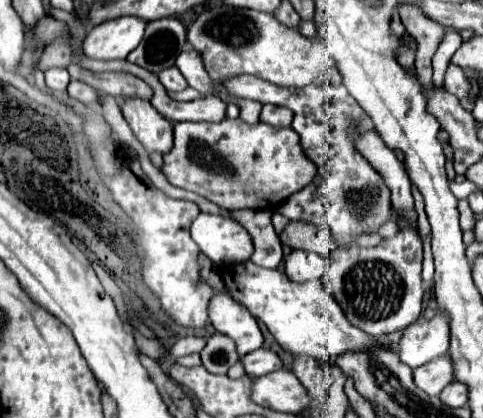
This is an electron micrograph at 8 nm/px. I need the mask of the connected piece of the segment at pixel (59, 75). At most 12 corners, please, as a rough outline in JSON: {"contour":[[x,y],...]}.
{"contour":[[64,68],[46,70],[46,84],[64,92],[70,82]]}

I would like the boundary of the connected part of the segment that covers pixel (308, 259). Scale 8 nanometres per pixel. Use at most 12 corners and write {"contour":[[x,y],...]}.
{"contour":[[304,250],[284,258],[292,282],[320,280],[326,258]]}

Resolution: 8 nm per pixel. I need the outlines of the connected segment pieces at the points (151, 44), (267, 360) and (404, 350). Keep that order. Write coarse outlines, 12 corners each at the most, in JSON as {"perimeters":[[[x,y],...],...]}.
{"perimeters":[[[160,18],[128,54],[154,74],[174,66],[186,48],[180,20]],[[266,348],[246,354],[242,364],[252,378],[282,368],[278,354]],[[448,314],[404,330],[400,360],[418,368],[448,352]]]}

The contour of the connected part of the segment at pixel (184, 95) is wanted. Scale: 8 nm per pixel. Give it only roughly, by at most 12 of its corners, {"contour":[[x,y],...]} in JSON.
{"contour":[[194,88],[180,92],[167,91],[170,98],[176,101],[190,101],[202,98]]}

